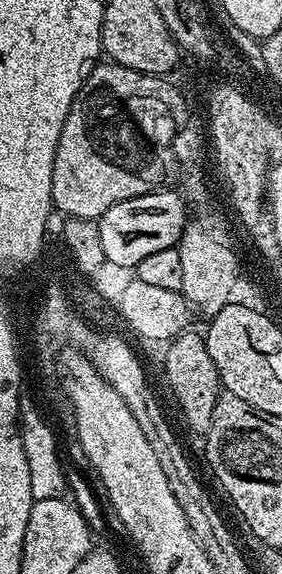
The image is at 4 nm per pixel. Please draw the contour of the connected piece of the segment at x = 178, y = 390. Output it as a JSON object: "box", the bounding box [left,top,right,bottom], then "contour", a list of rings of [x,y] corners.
{"box":[165,330,222,434],"contour":[[[186,330],[180,336],[168,341],[165,352],[165,380],[181,407],[181,416],[185,424],[193,432],[204,434],[209,431],[211,418],[215,414],[217,397],[222,395],[219,370],[215,370],[215,362],[211,362],[211,354],[207,354],[204,335]]]}

